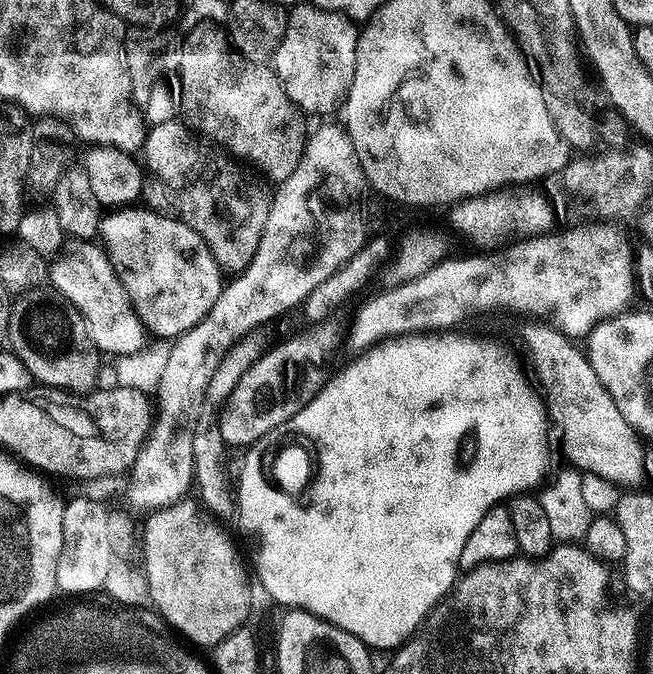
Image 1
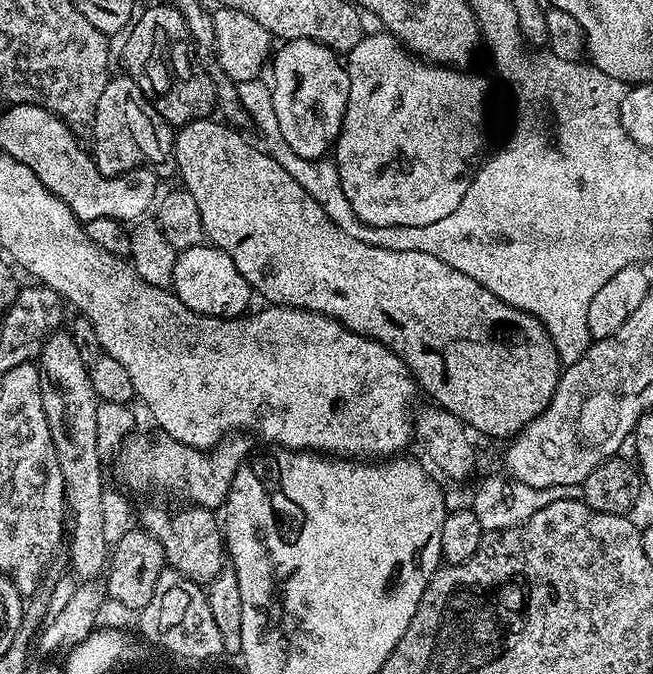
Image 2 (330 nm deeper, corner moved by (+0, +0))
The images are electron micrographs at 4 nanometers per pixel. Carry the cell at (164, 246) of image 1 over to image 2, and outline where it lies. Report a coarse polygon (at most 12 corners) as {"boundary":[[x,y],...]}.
{"boundary":[[208,242],[177,255],[171,291],[201,316],[242,316],[252,287]]}

